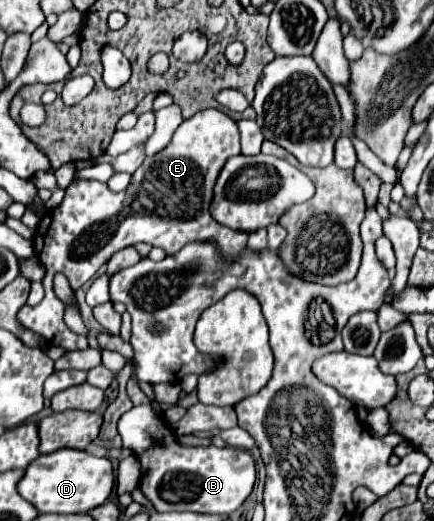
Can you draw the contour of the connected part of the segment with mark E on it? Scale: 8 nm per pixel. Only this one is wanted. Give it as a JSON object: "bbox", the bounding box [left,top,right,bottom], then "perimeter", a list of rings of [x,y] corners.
{"bbox":[17,109,246,351],"perimeter":[[[204,109],[176,129],[166,149],[148,157],[136,169],[124,193],[112,193],[108,185],[100,181],[76,181],[66,187],[64,201],[42,217],[38,231],[34,233],[34,251],[46,267],[42,281],[45,296],[36,307],[25,304],[18,312],[17,318],[22,327],[38,333],[48,345],[62,347],[66,351],[86,349],[86,337],[72,333],[64,323],[65,305],[53,291],[56,271],[68,277],[72,289],[78,289],[94,277],[112,253],[134,243],[162,247],[168,255],[176,255],[184,245],[194,241],[214,243],[220,259],[236,261],[246,249],[246,233],[218,225],[208,207],[218,173],[224,163],[238,153],[240,137],[236,121],[232,121],[224,111]]]}

